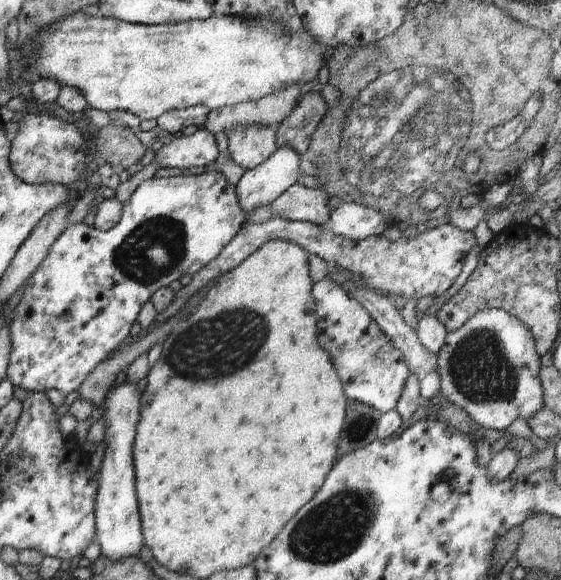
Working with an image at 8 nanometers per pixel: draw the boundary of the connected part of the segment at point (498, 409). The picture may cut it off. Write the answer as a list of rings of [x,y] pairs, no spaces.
[[[504,309],[473,314],[458,330],[446,335],[438,353],[440,395],[464,409],[484,429],[505,431],[515,419],[527,419],[544,405],[541,358],[531,332]]]

